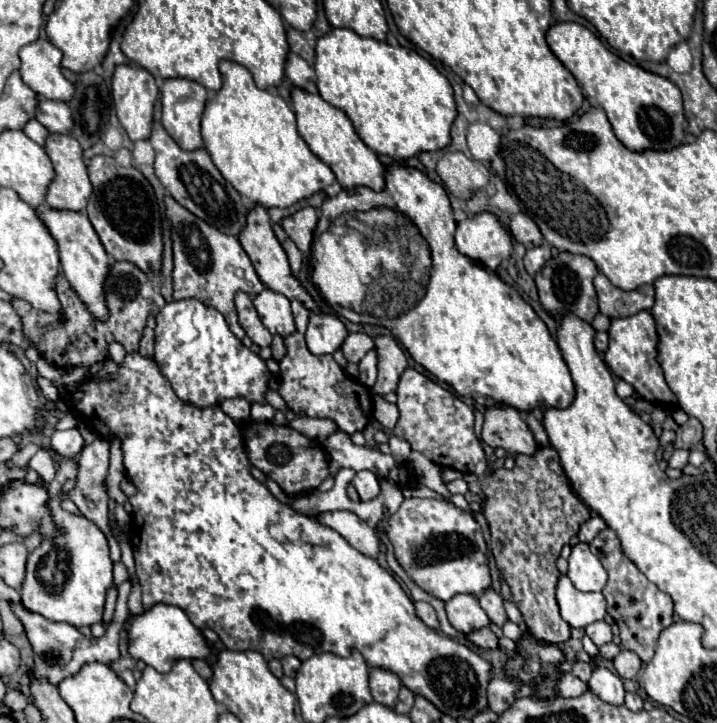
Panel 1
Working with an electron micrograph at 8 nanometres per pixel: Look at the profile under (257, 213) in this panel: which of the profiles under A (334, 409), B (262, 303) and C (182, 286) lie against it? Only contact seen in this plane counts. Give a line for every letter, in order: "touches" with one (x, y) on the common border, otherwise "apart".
A: touches (301, 303)
B: touches (277, 292)
C: touches (251, 262)

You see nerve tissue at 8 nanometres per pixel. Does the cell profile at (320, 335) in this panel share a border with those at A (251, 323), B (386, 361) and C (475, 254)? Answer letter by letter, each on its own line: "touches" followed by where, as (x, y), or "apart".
A: apart
B: apart
C: apart

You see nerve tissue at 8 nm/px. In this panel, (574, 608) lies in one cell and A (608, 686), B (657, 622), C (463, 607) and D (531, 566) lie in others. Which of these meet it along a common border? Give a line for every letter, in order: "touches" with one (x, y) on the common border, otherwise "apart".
A: apart
B: touches (605, 601)
C: apart
D: touches (558, 605)

